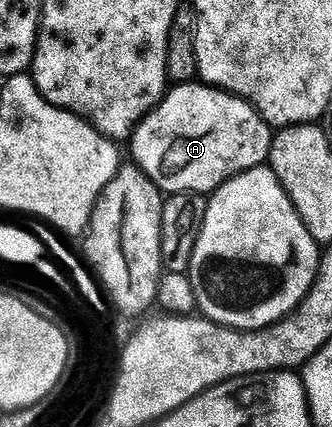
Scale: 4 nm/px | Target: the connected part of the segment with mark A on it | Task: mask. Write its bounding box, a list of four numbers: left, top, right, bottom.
[131,81,274,196]

